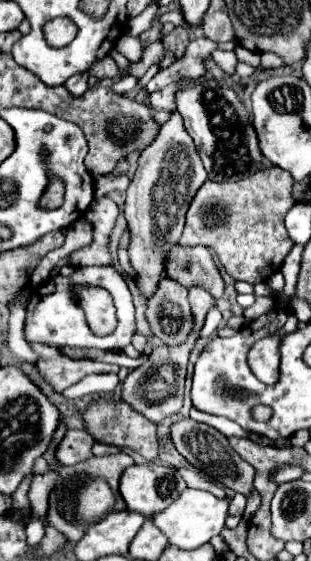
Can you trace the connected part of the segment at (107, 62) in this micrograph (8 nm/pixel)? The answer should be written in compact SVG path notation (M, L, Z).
M105 56L101 60L95 60L93 66L89 68L89 74L91 76L97 76L97 78L115 78L115 76L123 76L123 72L119 70L119 66L115 64L113 58Z

